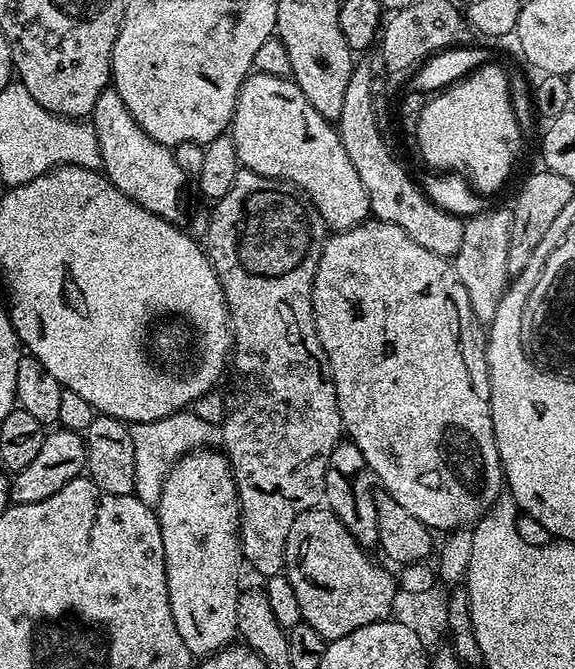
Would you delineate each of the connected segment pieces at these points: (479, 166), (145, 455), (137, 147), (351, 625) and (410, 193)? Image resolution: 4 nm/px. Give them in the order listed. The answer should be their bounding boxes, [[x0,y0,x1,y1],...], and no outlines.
[[414,62,521,194],[128,410,221,505],[90,86,186,222],[283,506,398,642],[334,63,464,258]]

